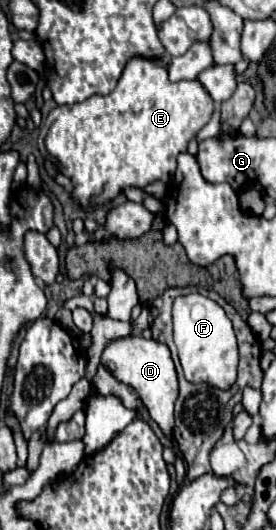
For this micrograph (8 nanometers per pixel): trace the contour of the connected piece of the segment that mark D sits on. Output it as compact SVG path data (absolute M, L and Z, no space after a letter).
M127 336L117 338L111 344L105 346L101 364L123 384L133 386L137 394L141 396L145 408L149 410L151 418L159 424L165 436L171 434L175 422L173 422L173 406L179 396L179 382L177 382L177 370L171 358L171 352L165 344L147 340L143 336Z

